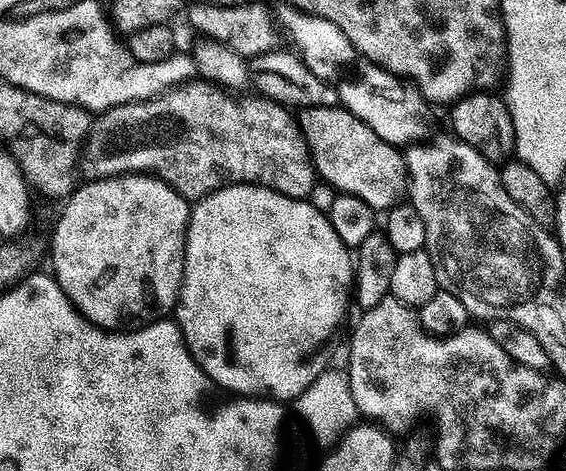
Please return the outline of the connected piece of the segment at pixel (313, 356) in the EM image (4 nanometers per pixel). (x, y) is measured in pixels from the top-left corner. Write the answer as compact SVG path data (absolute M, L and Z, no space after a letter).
M230 183L219 186L217 191L197 200L191 206L176 322L200 369L204 369L206 376L213 383L218 384L223 392L233 393L238 397L265 397L275 401L293 401L300 397L300 393L304 393L304 389L308 389L308 385L312 385L312 381L316 381L316 377L320 377L322 371L327 370L326 346L329 345L330 338L337 333L338 326L346 315L346 302L349 300L351 302L356 263L352 258L351 248L346 247L344 241L340 241L340 237L336 237L336 229L332 229L329 214L323 208L321 211L312 204L313 202L305 199L293 199L284 193L276 193L255 183Z

